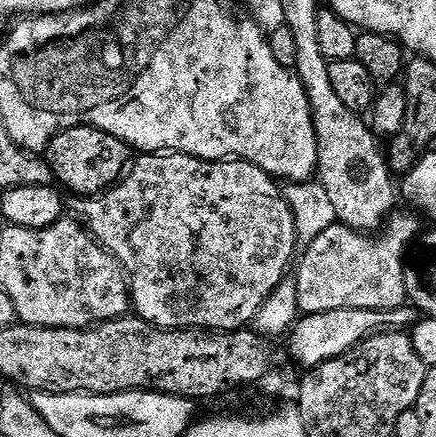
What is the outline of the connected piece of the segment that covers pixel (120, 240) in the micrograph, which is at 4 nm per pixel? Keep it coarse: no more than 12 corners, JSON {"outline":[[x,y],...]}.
{"outline":[[142,153],[73,202],[153,327],[249,328],[300,247],[279,180]]}

